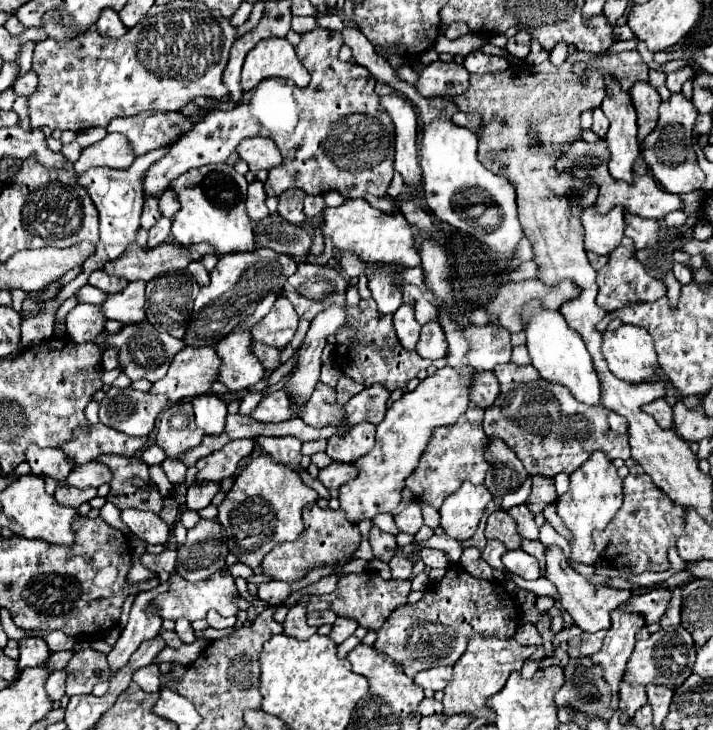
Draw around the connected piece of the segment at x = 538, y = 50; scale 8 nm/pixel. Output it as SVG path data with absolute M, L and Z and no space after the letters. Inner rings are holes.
M532 38L531 51L530 54L525 59L526 62L531 65L537 65L542 63L548 57L549 57L549 52L544 50L536 39Z

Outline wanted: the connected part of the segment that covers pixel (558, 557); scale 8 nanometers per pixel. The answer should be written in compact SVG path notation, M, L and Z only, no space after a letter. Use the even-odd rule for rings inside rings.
M546 548L546 570L544 570L544 578L548 578L558 594L560 594L560 604L562 608L572 616L574 624L580 626L584 632L598 632L598 630L608 630L610 628L610 610L618 608L620 604L624 604L632 592L628 590L614 590L608 586L594 586L590 584L584 576L580 576L578 572L574 572L566 560L566 556L562 554L560 548Z

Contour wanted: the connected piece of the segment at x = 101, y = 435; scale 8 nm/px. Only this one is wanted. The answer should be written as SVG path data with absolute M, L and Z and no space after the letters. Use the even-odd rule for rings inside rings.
M94 424L90 430L80 428L76 432L76 440L62 444L62 450L76 462L86 464L98 460L102 454L120 454L120 456L136 456L140 450L148 446L148 436L134 438L126 436L114 428L104 424Z

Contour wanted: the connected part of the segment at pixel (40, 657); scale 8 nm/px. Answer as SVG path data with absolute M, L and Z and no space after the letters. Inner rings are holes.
M22 638L18 646L20 646L20 658L18 658L20 670L28 666L40 666L50 656L50 650L42 638Z

